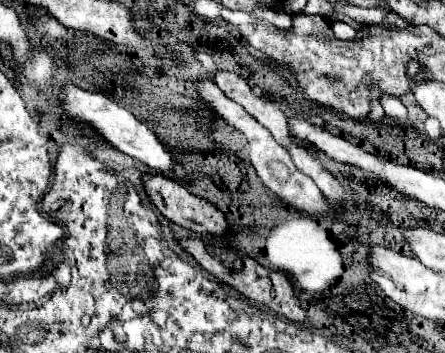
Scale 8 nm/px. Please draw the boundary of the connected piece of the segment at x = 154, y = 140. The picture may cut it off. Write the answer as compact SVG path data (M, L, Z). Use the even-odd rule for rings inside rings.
M65 86L65 94L63 94L63 108L65 112L83 124L91 124L105 140L109 140L115 148L119 148L121 152L145 162L147 166L159 170L159 172L173 172L175 168L175 160L173 154L169 150L169 146L165 146L143 122L139 122L129 110L121 108L117 102L109 100L103 94L93 94L93 92L85 92L77 86Z

